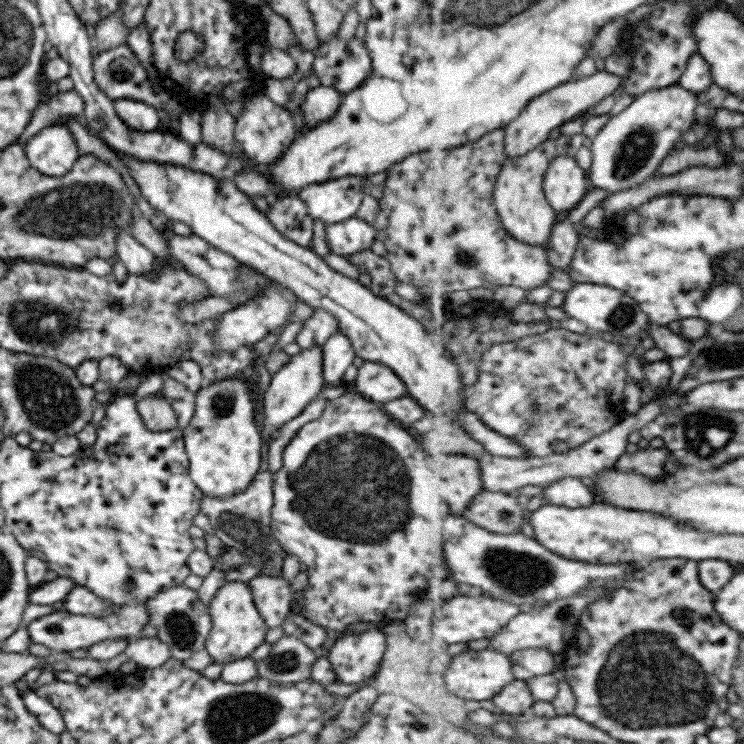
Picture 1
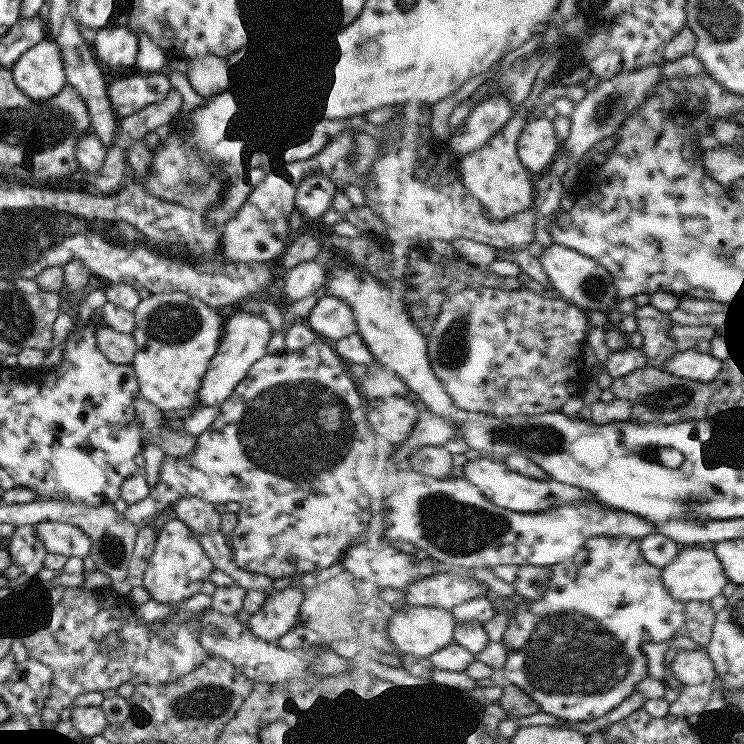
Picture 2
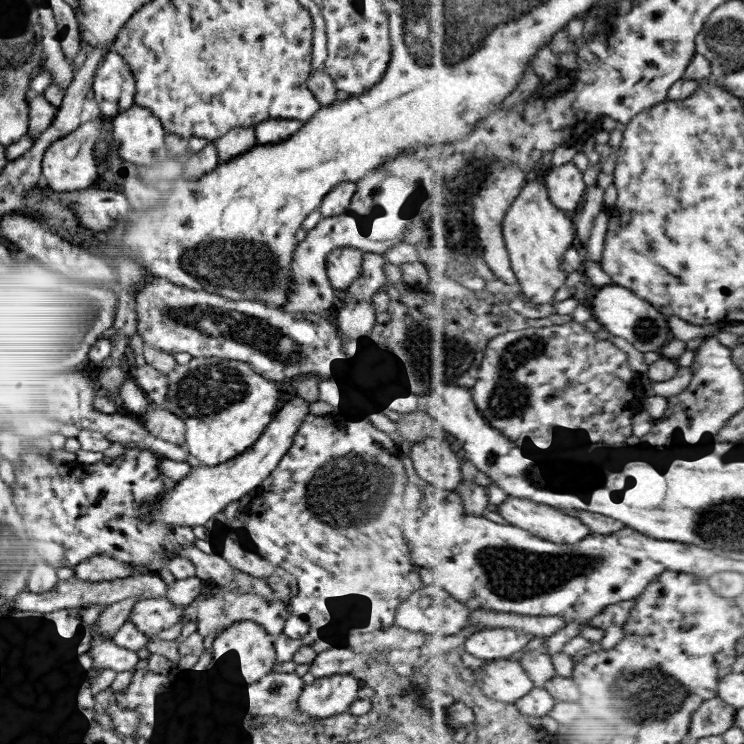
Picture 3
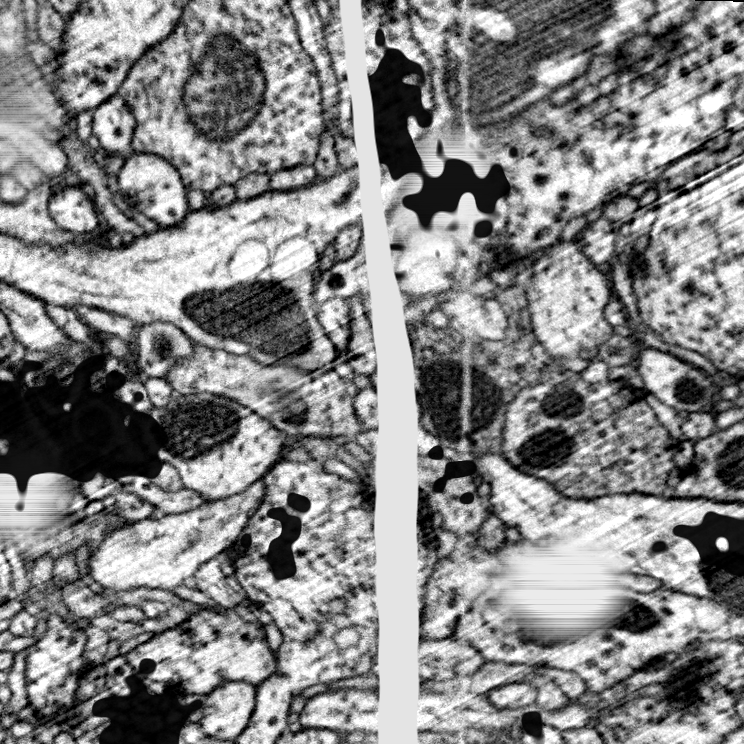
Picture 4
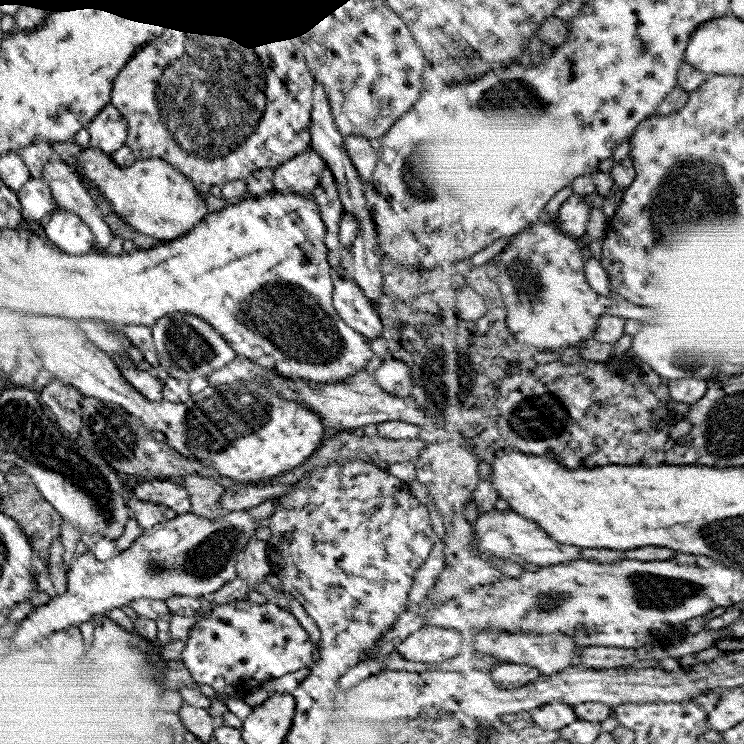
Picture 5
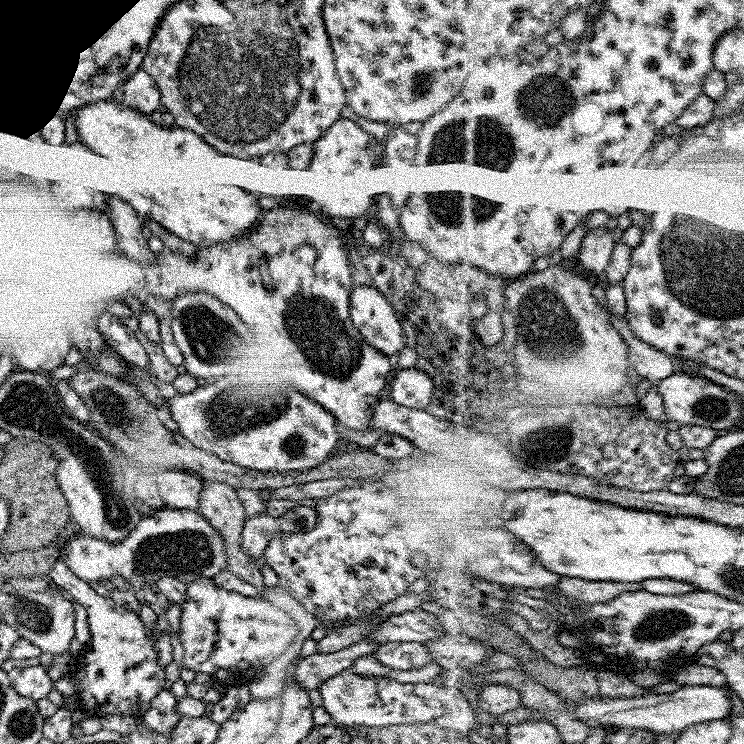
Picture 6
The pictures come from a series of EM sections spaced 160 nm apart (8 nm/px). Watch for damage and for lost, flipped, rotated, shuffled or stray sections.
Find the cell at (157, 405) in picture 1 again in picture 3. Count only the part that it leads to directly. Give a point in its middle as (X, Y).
(160, 423)

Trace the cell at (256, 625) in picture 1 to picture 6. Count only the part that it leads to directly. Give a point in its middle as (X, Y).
(239, 737)

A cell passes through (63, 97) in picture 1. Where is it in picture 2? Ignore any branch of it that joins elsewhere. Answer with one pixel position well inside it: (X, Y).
(24, 34)

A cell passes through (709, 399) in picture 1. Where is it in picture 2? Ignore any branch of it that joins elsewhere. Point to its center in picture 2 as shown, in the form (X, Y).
(691, 365)

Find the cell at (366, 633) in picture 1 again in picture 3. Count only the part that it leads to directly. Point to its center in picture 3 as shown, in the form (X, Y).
(323, 698)

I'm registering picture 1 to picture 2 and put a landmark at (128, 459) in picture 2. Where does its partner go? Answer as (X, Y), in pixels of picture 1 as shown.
(184, 534)

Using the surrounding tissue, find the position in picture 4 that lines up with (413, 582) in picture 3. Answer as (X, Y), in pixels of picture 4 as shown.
(439, 630)

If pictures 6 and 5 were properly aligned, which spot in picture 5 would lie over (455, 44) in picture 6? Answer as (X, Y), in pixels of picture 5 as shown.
(417, 55)

